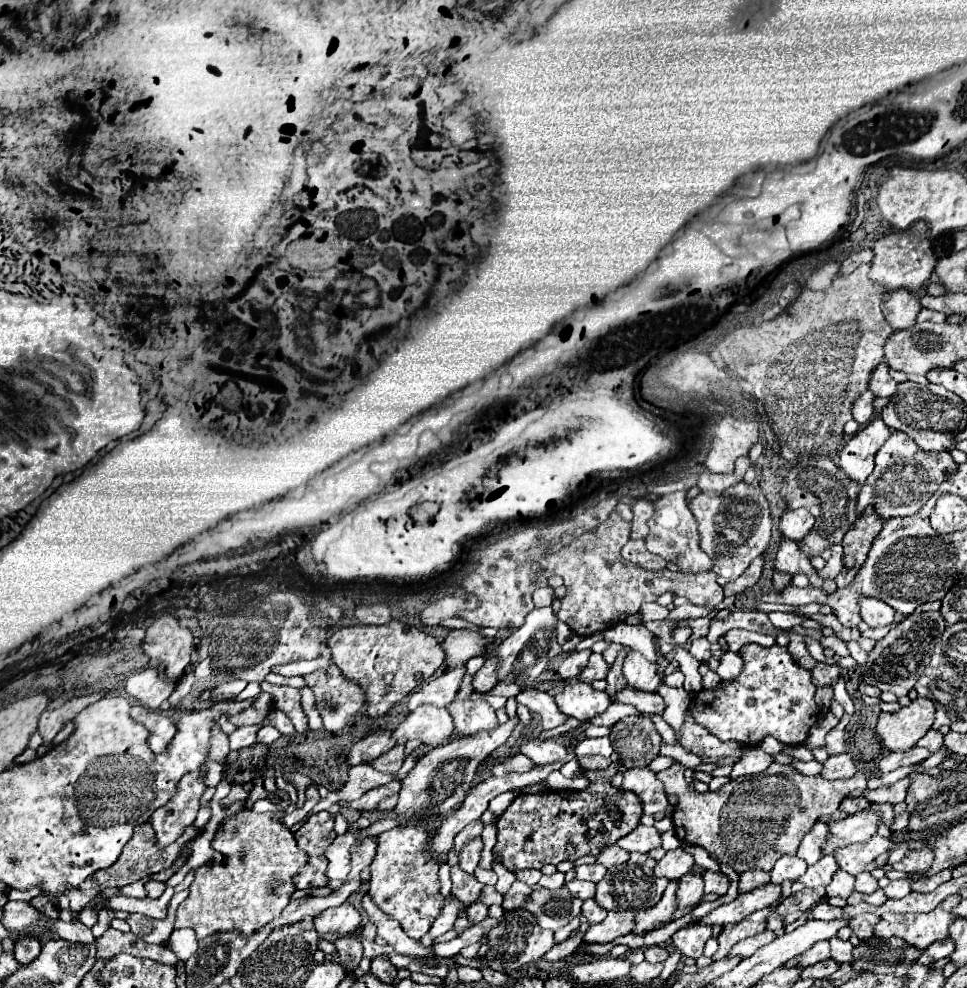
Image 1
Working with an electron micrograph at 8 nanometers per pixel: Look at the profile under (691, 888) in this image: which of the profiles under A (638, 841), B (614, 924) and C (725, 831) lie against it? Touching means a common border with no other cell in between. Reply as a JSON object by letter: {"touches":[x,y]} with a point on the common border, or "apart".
{"A":"apart","B":"apart","C":"apart"}

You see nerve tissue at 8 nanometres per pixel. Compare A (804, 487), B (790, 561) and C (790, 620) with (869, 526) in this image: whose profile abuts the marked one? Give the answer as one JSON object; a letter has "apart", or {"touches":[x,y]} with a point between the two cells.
{"A":{"touches":[848,528]},"B":"apart","C":"apart"}

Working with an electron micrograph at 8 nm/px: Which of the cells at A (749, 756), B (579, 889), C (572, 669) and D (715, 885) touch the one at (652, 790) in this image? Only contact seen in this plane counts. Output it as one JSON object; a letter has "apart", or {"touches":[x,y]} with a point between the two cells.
{"A":"apart","B":"apart","C":"apart","D":"apart"}

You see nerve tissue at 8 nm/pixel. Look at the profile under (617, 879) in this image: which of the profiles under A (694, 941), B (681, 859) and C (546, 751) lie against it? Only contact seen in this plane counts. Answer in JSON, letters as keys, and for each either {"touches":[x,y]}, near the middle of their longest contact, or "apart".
{"A":"apart","B":{"touches":[659,876]},"C":"apart"}

